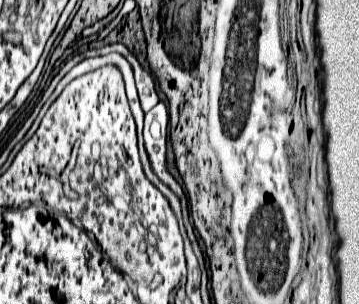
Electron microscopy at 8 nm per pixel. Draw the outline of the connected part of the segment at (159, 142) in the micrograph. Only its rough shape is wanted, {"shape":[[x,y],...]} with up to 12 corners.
{"shape":[[158,103],[146,113],[144,145],[152,171],[178,193],[166,171],[168,111]]}

